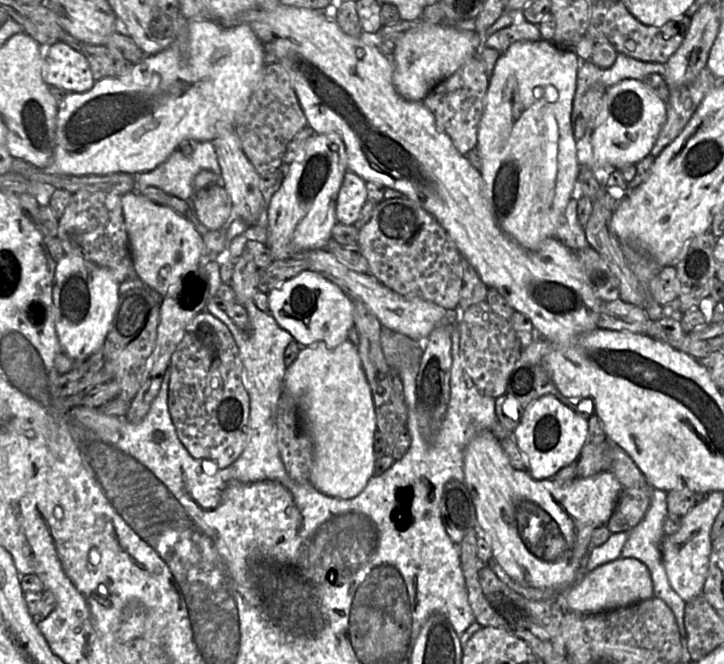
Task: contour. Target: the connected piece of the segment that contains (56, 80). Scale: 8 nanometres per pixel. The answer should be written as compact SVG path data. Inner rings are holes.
M61 41L44 47L42 77L50 87L70 93L87 92L96 82L85 56Z

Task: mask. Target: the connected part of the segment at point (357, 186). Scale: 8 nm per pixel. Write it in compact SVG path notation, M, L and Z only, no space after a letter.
M351 171L344 175L336 201L337 222L353 225L367 201L366 181Z

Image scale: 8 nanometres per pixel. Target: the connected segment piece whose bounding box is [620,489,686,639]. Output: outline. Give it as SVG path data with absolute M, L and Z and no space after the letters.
M653 489L648 510L642 520L628 531L627 540L621 550L620 556L623 558L635 558L644 563L651 575L653 583L653 597L666 603L674 614L680 636L686 637L684 625L684 608L686 602L672 589L663 565L661 544L664 537L664 522L668 515L667 511L667 491Z

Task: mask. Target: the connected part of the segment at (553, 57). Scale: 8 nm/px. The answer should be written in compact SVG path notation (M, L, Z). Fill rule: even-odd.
M546 40L519 41L511 45L508 50L498 58L485 97L482 117L478 127L477 147L481 153L482 168L480 174L483 180L483 195L488 208L498 226L510 235L522 247L533 250L539 244L554 236L554 231L562 217L566 206L572 199L572 191L578 177L580 165L577 158L576 140L572 132L571 111L576 89L578 68L584 60L581 60L574 50L564 49Z

